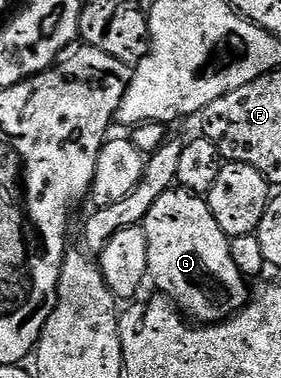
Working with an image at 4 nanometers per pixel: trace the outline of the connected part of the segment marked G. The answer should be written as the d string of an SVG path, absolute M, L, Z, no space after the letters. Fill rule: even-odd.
M185 189L165 191L156 205L148 209L148 217L144 224L148 237L148 275L159 287L161 294L169 299L183 316L202 325L222 323L232 319L251 298L251 288L246 288L247 276L240 273L236 261L232 259L230 248L231 236L220 229L216 217L212 213L209 202L201 194Z

